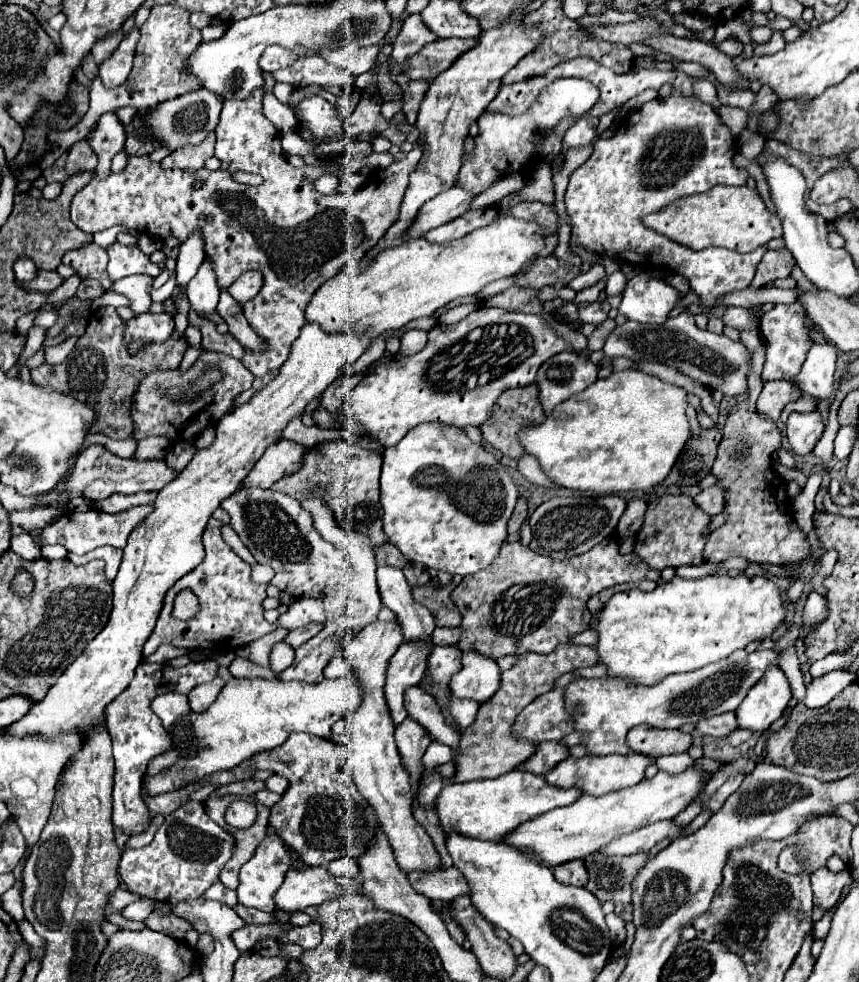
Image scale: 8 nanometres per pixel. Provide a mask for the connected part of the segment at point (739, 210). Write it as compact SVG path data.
M714 186L704 194L680 198L660 212L644 216L642 224L694 250L722 246L736 252L754 252L756 248L768 244L772 238L782 236L780 218L770 214L760 194L748 186Z

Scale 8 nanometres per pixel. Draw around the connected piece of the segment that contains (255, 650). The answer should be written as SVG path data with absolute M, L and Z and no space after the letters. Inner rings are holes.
M277 628L274 632L270 632L270 634L262 636L260 640L256 640L256 642L250 642L250 644L246 644L246 646L240 646L240 648L236 650L236 654L238 654L238 656L244 656L244 658L248 658L250 662L256 662L256 664L268 666L270 648L272 648L276 642L283 640L284 636L286 636L288 632L290 631L285 628Z

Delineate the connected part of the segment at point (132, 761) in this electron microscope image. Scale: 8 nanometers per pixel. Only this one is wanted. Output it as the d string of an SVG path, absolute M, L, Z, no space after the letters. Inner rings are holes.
M216 660L192 662L184 668L168 668L168 666L162 668L162 664L142 662L136 668L135 676L128 684L128 688L106 706L106 724L108 724L110 738L112 738L114 764L116 764L114 792L112 792L112 824L122 834L126 836L142 834L146 826L150 824L150 810L140 796L140 782L142 782L146 764L154 756L170 750L170 744L172 744L172 740L168 740L168 734L160 718L156 718L156 714L152 712L150 702L158 694L164 694L168 690L190 692L196 684L214 680L216 670L218 670Z

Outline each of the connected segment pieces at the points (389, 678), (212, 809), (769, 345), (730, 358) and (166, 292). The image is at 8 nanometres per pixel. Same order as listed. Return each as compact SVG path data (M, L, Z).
M402 642L398 652L390 658L386 670L386 684L384 684L384 698L394 720L394 726L402 724L408 716L404 710L404 692L408 684L420 684L426 672L426 656L428 648L424 644L410 644Z
M230 794L220 796L220 798L208 798L208 800L204 802L208 816L210 816L210 818L212 818L212 820L214 820L218 826L222 826L222 824L224 824L222 816L224 816L226 808L230 806L230 802L234 802L234 796L230 796Z
M794 302L790 306L786 304L776 304L770 312L764 314L760 330L766 342L766 362L764 362L764 372L762 380L792 380L800 368L802 360L806 360L806 352L810 350L810 330L814 328L814 322L808 318L804 306L800 302Z
M684 310L678 316L672 316L662 326L654 324L638 324L628 320L622 326L616 326L604 342L604 354L608 358L624 356L634 362L658 362L678 372L690 376L692 380L702 382L712 390L722 390L726 396L742 396L746 394L746 374L750 370L748 352L740 342L732 342L724 334L712 334L708 330L700 330L694 324L692 312Z
M170 278L162 288L158 288L158 290L150 290L150 298L152 298L152 302L162 302L162 300L170 298L170 296L172 296L174 286L176 286L176 280L174 280L174 278Z

